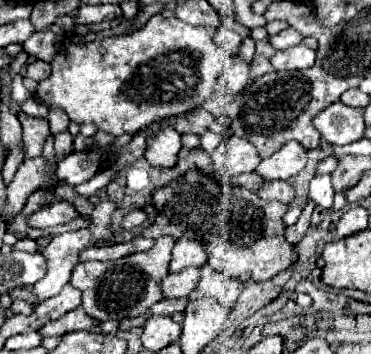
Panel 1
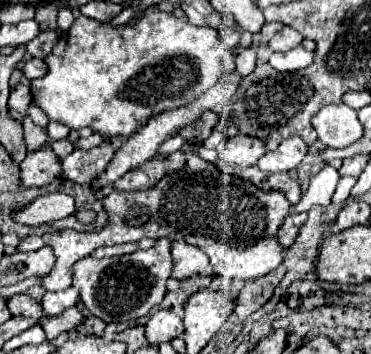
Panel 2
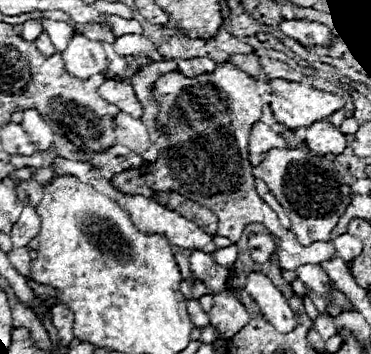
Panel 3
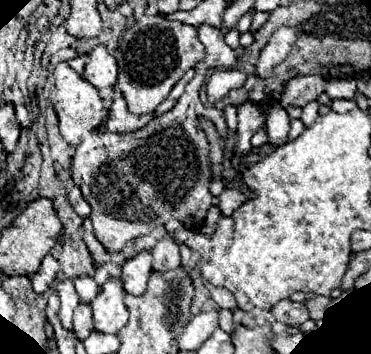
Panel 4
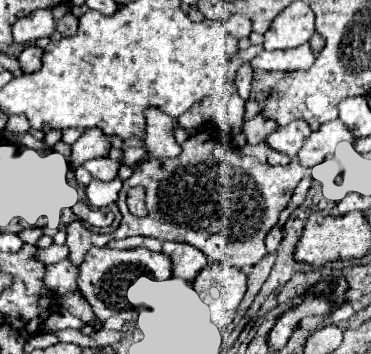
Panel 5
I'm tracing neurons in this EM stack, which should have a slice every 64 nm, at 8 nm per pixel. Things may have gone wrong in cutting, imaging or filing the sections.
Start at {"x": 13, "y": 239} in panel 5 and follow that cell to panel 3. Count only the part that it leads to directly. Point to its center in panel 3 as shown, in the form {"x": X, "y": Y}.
{"x": 324, "y": 324}

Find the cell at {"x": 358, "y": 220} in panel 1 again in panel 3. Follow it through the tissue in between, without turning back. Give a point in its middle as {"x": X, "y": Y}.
{"x": 145, "y": 2}

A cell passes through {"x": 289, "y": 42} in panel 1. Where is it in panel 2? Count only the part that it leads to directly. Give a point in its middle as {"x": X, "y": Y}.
{"x": 287, "y": 39}

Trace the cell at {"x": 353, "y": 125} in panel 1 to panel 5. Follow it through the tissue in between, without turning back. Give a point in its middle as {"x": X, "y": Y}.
{"x": 333, "y": 138}

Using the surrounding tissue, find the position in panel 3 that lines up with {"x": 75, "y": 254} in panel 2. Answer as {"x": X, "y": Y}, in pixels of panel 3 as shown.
{"x": 300, "y": 248}

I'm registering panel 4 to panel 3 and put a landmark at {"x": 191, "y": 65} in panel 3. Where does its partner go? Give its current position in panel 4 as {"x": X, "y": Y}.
{"x": 80, "y": 213}

